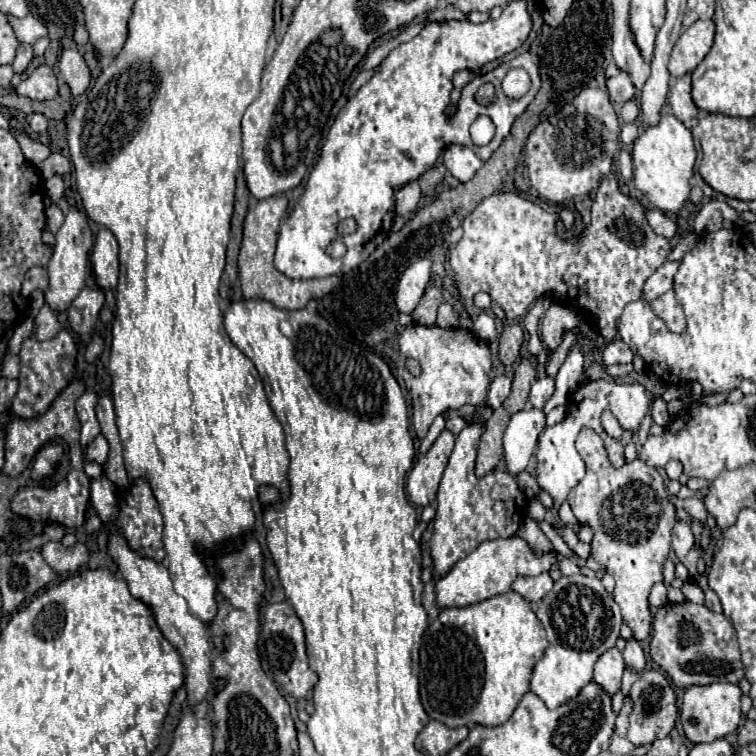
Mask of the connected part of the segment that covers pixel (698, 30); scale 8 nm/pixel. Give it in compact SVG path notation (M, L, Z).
M696 21L680 35L668 65L672 77L692 73L700 65L714 43L714 29L714 21Z

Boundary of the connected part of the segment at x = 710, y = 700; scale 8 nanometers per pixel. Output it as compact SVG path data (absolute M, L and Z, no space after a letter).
M714 683L704 687L688 687L684 689L682 709L680 709L680 723L688 743L712 743L720 737L726 737L738 729L742 715L740 715L740 689L738 685L728 683Z

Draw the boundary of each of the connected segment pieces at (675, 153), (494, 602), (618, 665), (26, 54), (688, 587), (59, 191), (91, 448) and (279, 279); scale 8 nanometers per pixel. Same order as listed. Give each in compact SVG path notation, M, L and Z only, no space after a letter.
M664 113L656 127L646 131L634 141L632 149L634 183L642 195L666 215L678 213L690 199L690 177L696 163L696 147L692 133L670 113Z
M514 591L468 607L442 609L438 619L426 629L420 647L420 699L428 717L452 729L506 723L518 701L528 693L532 667L544 655L546 647L548 639L542 623L536 619L530 605Z
M616 647L606 651L594 665L594 681L610 697L614 697L620 691L622 673L624 673L624 661L622 661L622 653Z
M20 43L20 47L18 47L18 53L16 53L16 59L14 59L14 63L12 63L12 69L16 71L16 73L24 73L26 71L26 67L28 67L28 63L32 61L32 45L26 45L26 43Z
M686 581L680 589L682 589L682 593L684 593L684 597L688 601L692 601L692 603L704 603L704 593L702 593L702 589L696 583Z
M54 175L54 177L50 177L50 179L46 179L46 183L44 183L44 187L46 187L46 193L54 199L54 203L60 207L63 213L66 215L69 211L69 204L67 199L65 198L65 186L64 181L62 181L62 177L60 175Z
M98 435L92 443L86 447L86 463L100 463L106 465L108 461L108 441L104 435Z
M274 195L268 199L258 201L254 207L248 209L244 219L244 239L238 255L238 275L240 275L240 289L244 299L268 299L274 307L294 311L304 309L310 299L320 299L326 293L332 291L332 287L338 283L338 277L326 277L326 279L308 279L308 281L294 281L284 277L272 263L274 259L274 247L278 239L278 227L286 213L288 201L284 195Z

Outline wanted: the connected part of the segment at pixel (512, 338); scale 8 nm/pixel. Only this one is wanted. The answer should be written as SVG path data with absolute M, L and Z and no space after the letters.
M520 325L504 327L500 335L500 361L504 365L514 365L520 359L522 343L524 343L524 331Z

